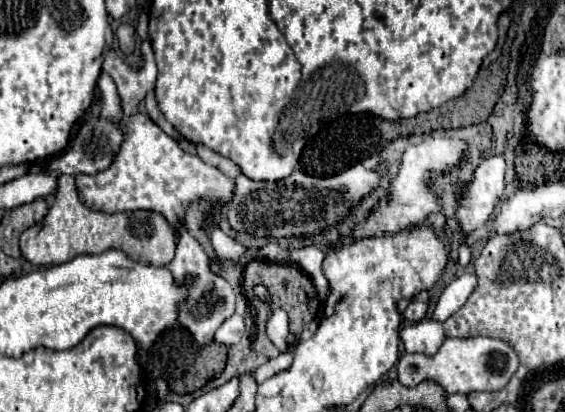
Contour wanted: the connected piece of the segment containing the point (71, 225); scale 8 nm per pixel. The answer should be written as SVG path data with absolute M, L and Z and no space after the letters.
M61 175L57 181L55 201L49 207L45 219L21 235L23 257L33 265L57 265L71 261L71 257L77 257L79 253L103 253L107 249L121 249L133 261L161 267L167 265L175 255L175 231L163 215L153 211L109 215L87 209L79 201L75 179L71 175Z

